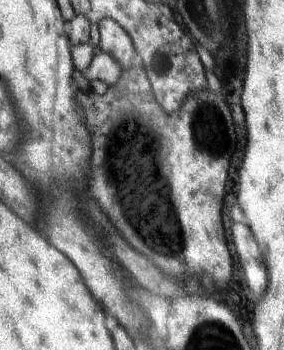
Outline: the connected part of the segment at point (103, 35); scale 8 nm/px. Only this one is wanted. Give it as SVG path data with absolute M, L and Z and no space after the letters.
M111 18L98 23L100 47L107 55L111 55L122 69L129 69L135 52L132 39L127 32Z

